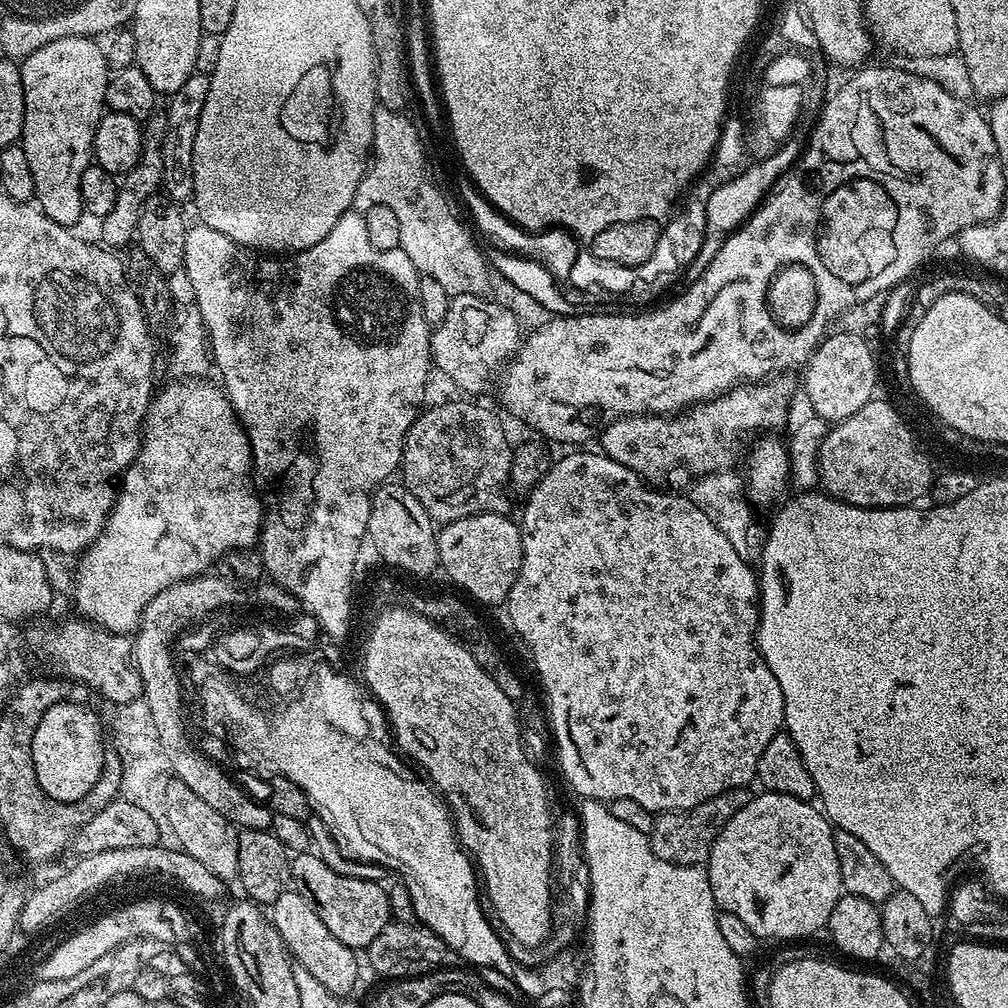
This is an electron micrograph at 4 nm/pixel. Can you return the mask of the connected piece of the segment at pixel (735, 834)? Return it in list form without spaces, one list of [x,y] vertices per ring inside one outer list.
[[[761,791],[759,795],[753,795],[746,802],[746,806],[742,806],[742,810],[738,810],[738,814],[734,814],[734,818],[730,818],[730,822],[726,822],[726,826],[722,826],[722,834],[718,834],[718,838],[710,850],[710,858],[706,865],[708,877],[710,878],[710,890],[716,899],[717,909],[720,912],[735,914],[744,925],[750,926],[750,930],[754,930],[754,934],[761,941],[800,940],[803,936],[814,935],[819,928],[821,931],[827,925],[834,906],[840,901],[844,883],[838,868],[838,850],[835,849],[834,844],[836,832],[828,817],[824,815],[823,811],[815,803],[799,800],[790,794],[778,794],[777,792]]]

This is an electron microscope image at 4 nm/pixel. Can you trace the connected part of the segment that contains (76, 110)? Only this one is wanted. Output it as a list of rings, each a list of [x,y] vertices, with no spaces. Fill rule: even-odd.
[[[87,36],[58,38],[42,50],[34,50],[20,64],[22,90],[24,91],[24,125],[20,140],[24,145],[26,162],[30,162],[30,174],[34,178],[35,203],[41,212],[63,228],[72,228],[85,215],[82,202],[82,170],[93,163],[92,143],[100,117],[106,111],[106,92],[110,73],[104,57],[104,48],[95,39]]]

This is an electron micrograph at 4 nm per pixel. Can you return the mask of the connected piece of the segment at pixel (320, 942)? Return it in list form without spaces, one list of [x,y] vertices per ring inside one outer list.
[[[285,890],[271,904],[270,919],[293,960],[306,966],[330,994],[339,998],[349,995],[354,980],[358,978],[361,961],[356,959],[357,953],[353,949],[342,946],[342,942],[338,942],[338,938],[334,938],[330,930],[326,930],[326,925],[322,923],[322,918],[318,918],[316,908],[311,902],[302,898],[302,894],[295,890]]]

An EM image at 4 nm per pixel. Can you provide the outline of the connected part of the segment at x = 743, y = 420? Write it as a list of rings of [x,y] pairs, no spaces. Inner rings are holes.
[[[772,378],[767,382],[745,382],[737,384],[722,396],[713,400],[704,400],[691,408],[666,416],[622,416],[613,424],[605,424],[599,433],[599,447],[605,456],[614,458],[614,462],[622,462],[630,470],[634,470],[646,482],[653,485],[663,485],[663,480],[671,472],[681,472],[689,478],[697,478],[712,472],[728,470],[733,467],[736,455],[740,452],[740,443],[751,432],[756,434],[776,434],[779,428],[788,420],[788,403],[792,400],[792,384],[788,378]]]

